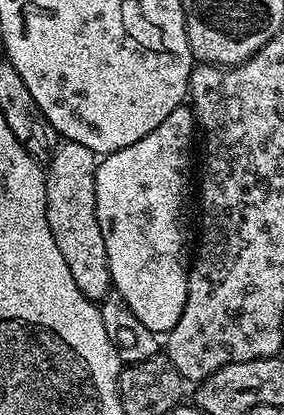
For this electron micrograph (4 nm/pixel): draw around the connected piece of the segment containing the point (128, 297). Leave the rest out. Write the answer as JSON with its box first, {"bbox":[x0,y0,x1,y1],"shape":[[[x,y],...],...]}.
{"bbox":[95,108,197,335],"shape":[[[192,108],[176,109],[163,119],[163,123],[159,123],[159,127],[155,127],[155,131],[151,131],[151,135],[143,135],[139,143],[104,154],[98,160],[95,171],[95,207],[99,231],[103,231],[103,243],[107,247],[112,288],[123,295],[127,307],[135,311],[139,323],[158,335],[167,335],[173,330],[187,303],[191,241],[185,238],[185,196],[189,193],[189,168],[195,165],[197,132]]]}

